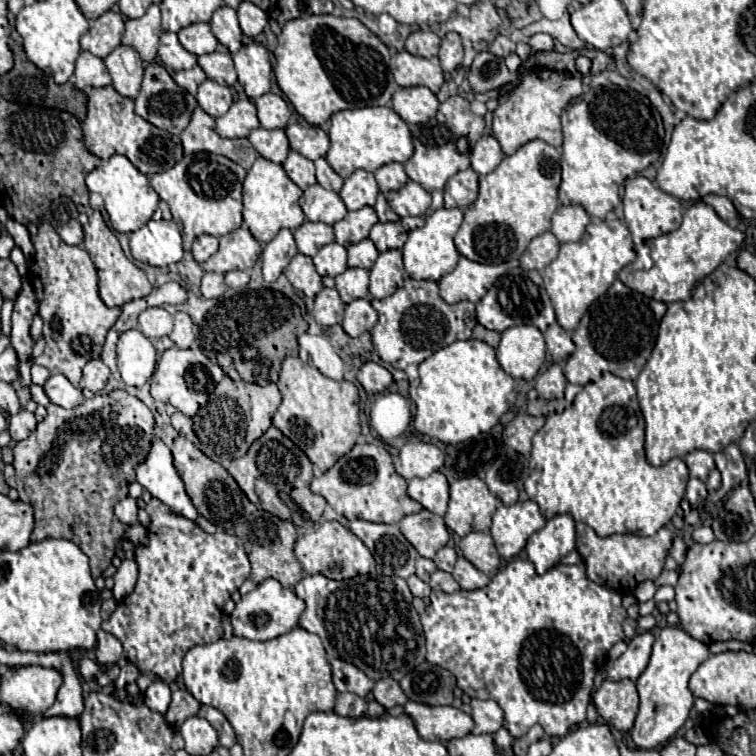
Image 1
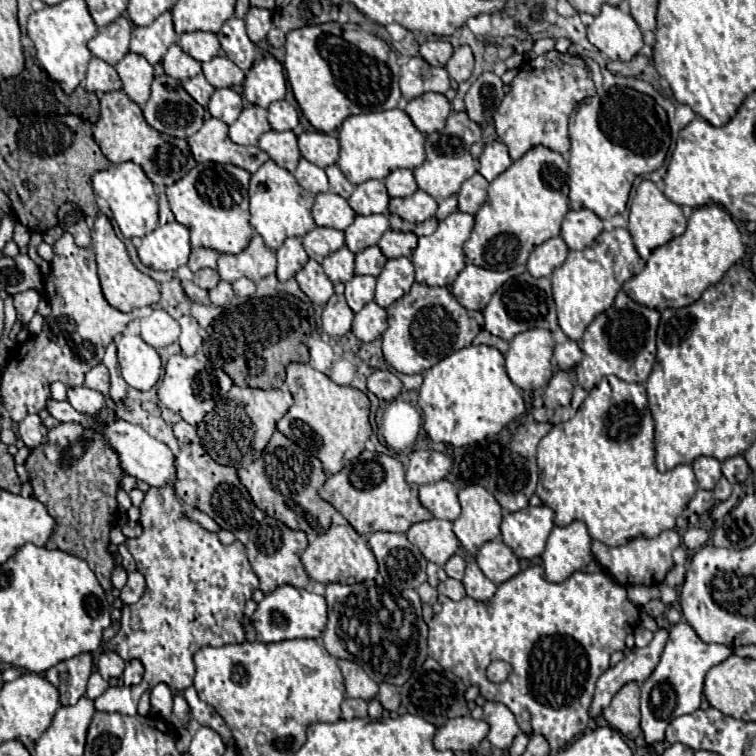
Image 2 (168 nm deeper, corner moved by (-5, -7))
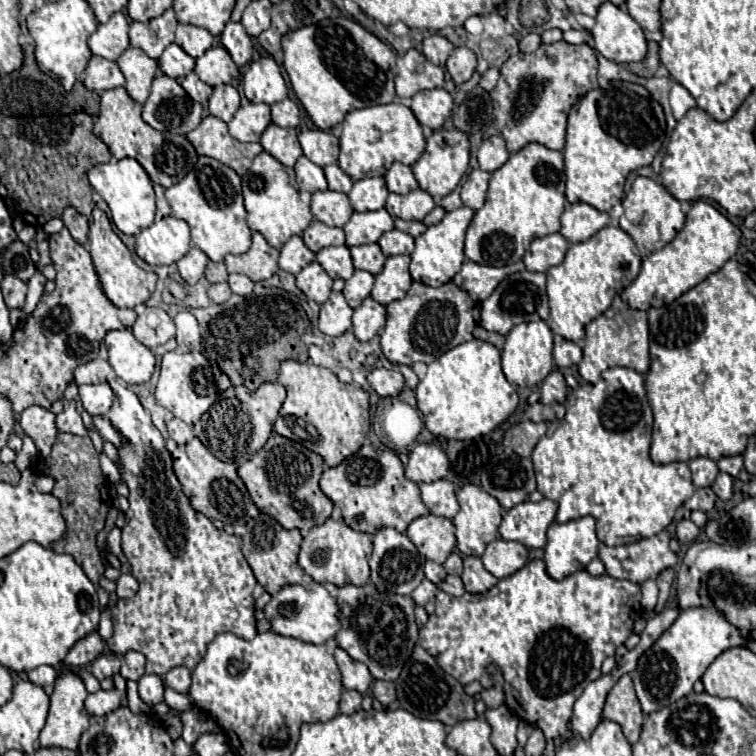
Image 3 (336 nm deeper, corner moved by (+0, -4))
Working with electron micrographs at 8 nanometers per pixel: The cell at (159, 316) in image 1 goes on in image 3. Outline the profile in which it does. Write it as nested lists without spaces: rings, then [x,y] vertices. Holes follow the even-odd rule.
[[[146,307],[144,313],[138,315],[138,319],[132,327],[132,333],[140,343],[154,349],[174,337],[176,325],[174,325],[174,319],[164,309]]]

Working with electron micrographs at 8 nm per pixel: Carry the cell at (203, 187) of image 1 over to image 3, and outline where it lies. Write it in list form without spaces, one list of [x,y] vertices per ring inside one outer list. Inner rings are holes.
[[[198,157],[194,169],[176,185],[166,189],[166,199],[176,219],[184,219],[192,231],[192,243],[200,247],[212,261],[222,261],[228,253],[238,255],[250,249],[250,229],[240,189],[240,177],[228,165]]]

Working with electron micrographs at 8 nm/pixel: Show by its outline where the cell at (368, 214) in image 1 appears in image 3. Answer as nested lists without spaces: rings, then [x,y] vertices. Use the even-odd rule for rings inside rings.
[[[378,209],[378,211],[354,213],[342,229],[346,233],[346,245],[352,247],[352,245],[376,243],[382,233],[394,229],[394,223],[386,209]]]

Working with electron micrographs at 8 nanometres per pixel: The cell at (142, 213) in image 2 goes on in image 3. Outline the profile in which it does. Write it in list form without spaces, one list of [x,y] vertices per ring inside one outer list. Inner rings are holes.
[[[120,159],[120,161],[110,161],[104,165],[96,165],[88,171],[88,179],[92,189],[102,195],[102,199],[108,203],[112,211],[112,221],[114,225],[124,233],[124,235],[138,235],[142,229],[152,225],[154,221],[154,189],[152,181],[142,169],[142,165],[136,159]]]

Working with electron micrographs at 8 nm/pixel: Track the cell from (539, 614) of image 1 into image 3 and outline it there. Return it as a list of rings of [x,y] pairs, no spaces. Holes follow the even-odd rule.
[[[534,559],[530,563],[526,563],[522,569],[518,569],[514,575],[510,577],[504,577],[498,581],[498,585],[494,589],[490,589],[486,595],[470,595],[470,593],[464,593],[462,597],[452,597],[444,591],[438,591],[436,595],[436,611],[430,615],[428,623],[420,629],[420,645],[438,661],[438,665],[448,673],[452,675],[454,679],[458,679],[462,685],[468,685],[470,681],[480,681],[480,685],[484,689],[490,689],[492,687],[492,681],[490,681],[490,675],[486,673],[486,665],[488,663],[496,663],[500,669],[502,669],[502,675],[504,675],[504,695],[506,695],[506,705],[508,709],[522,721],[538,727],[546,739],[556,739],[556,737],[562,737],[566,731],[568,731],[568,723],[570,723],[570,717],[572,717],[572,705],[574,701],[582,695],[582,691],[586,689],[586,685],[594,679],[600,677],[600,667],[602,667],[602,661],[606,659],[606,653],[604,651],[610,651],[614,653],[618,645],[622,645],[628,635],[632,633],[632,627],[634,627],[634,621],[638,619],[638,613],[642,615],[642,605],[640,605],[640,587],[636,583],[630,583],[630,581],[624,581],[624,579],[614,579],[610,575],[602,575],[602,577],[592,577],[588,571],[576,571],[572,575],[568,575],[566,579],[562,581],[556,581],[552,579],[546,569],[544,569],[544,561],[542,559]]]

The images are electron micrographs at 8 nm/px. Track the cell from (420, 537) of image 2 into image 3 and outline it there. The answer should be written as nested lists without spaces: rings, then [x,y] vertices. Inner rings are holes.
[[[418,517],[408,525],[406,535],[426,559],[432,559],[436,563],[444,563],[456,547],[454,525],[446,517]]]

